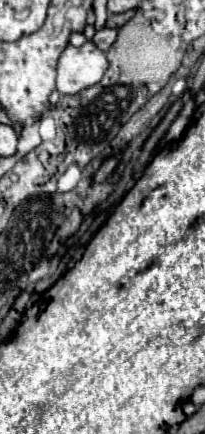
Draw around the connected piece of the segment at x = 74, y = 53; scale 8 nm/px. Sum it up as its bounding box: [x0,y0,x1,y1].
[56,40,106,94]

